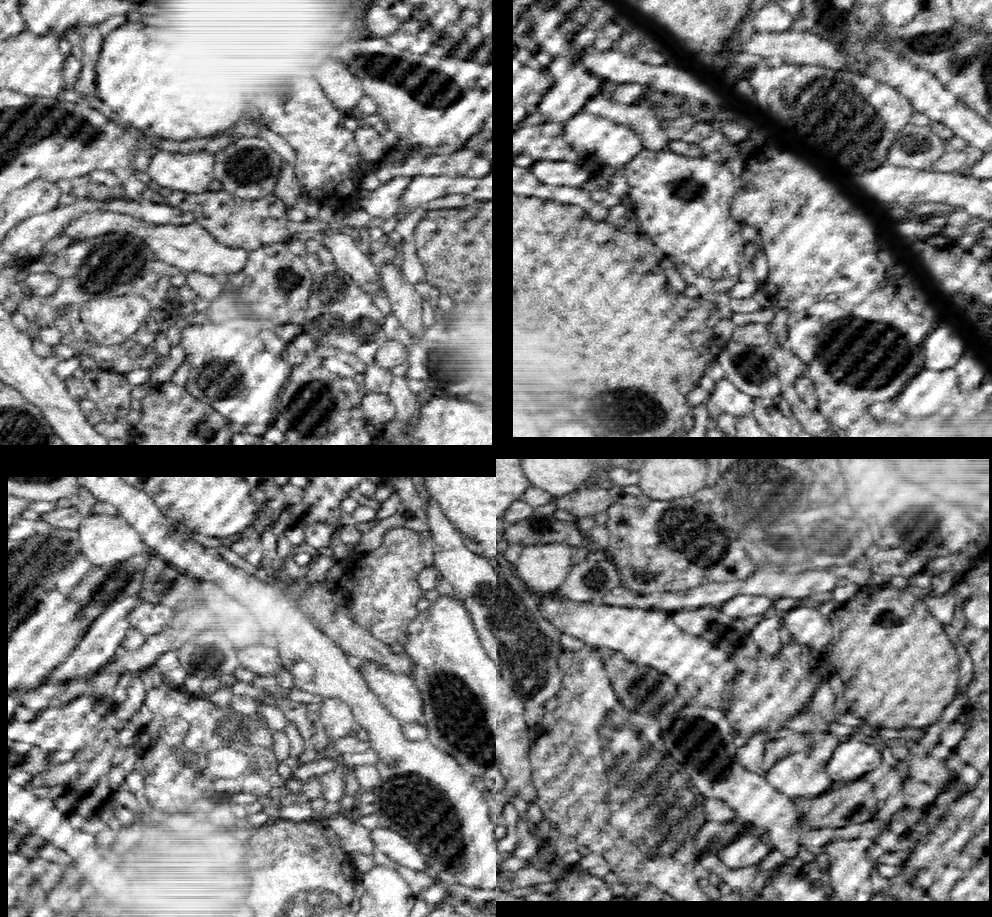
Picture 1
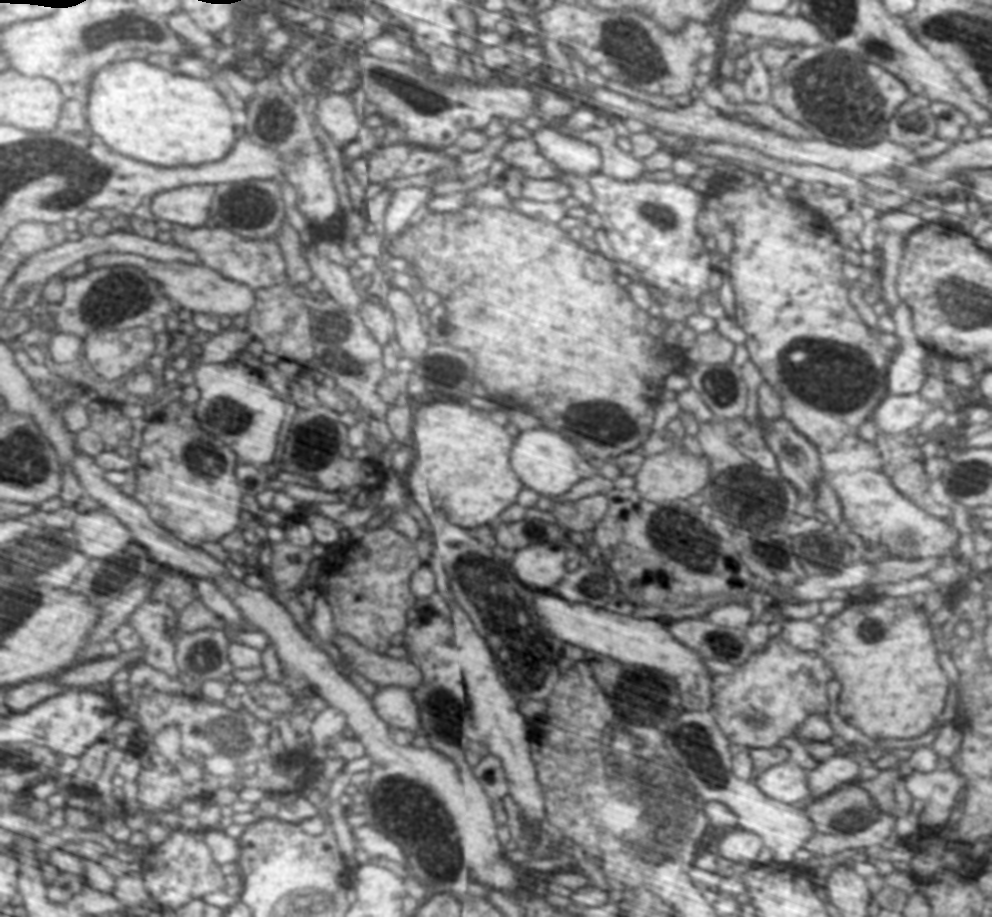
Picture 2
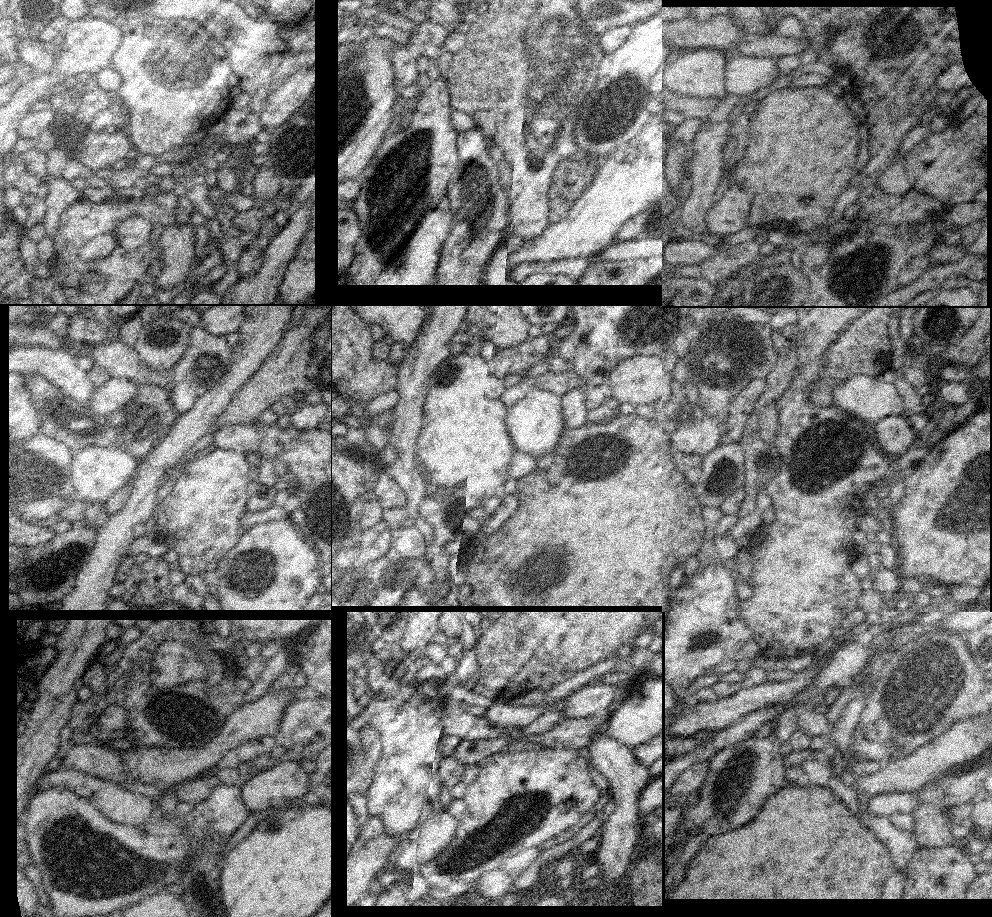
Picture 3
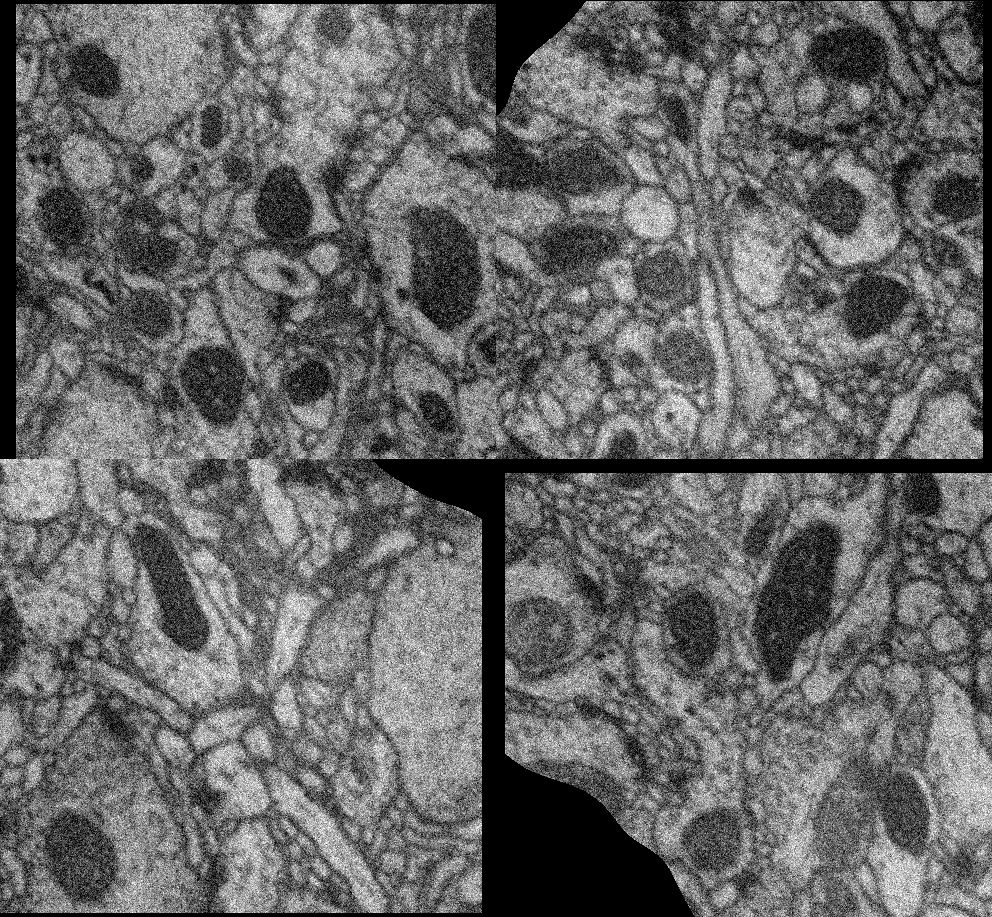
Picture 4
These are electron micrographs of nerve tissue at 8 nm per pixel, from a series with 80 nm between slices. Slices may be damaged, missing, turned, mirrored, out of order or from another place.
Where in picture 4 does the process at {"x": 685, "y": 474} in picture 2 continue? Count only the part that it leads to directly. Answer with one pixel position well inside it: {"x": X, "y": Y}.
{"x": 86, "y": 164}

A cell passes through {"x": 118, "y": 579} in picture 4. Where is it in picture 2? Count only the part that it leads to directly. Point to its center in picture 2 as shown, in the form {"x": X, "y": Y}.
{"x": 335, "y": 111}

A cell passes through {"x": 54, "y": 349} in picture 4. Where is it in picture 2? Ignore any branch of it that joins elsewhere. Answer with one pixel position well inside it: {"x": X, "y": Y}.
{"x": 804, "y": 635}

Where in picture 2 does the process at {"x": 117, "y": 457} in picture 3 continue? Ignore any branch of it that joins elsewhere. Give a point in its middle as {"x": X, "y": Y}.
{"x": 99, "y": 534}

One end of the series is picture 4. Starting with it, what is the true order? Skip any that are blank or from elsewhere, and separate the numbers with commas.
4, 3, 1, 2

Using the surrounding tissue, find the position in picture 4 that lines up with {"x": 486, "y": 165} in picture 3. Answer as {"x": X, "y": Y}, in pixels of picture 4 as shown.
{"x": 845, "y": 677}

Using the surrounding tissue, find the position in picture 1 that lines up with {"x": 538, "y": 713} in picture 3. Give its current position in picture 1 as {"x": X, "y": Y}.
{"x": 467, "y": 184}

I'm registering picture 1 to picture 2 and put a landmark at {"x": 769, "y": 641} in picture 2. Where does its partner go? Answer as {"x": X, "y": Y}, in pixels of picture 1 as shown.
{"x": 777, "y": 632}

